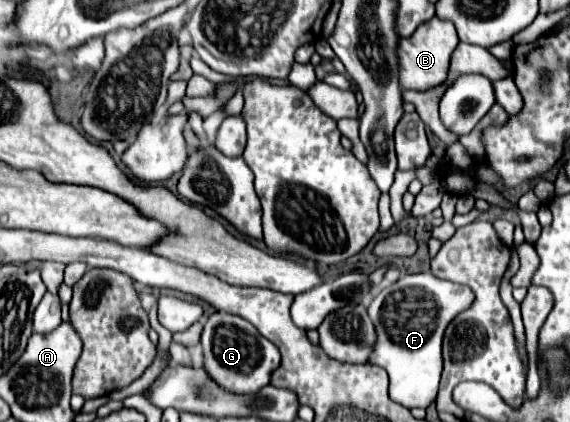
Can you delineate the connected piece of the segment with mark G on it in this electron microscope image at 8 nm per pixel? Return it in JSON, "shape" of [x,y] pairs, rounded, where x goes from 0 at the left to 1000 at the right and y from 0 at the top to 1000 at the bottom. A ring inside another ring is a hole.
{"shape":[[[374,739],[363,754],[353,791],[353,815],[367,896],[409,934],[447,934],[472,910],[475,882],[489,872],[493,858],[489,825],[479,810],[465,806],[465,796],[458,796],[454,782],[430,754],[398,739]]]}

